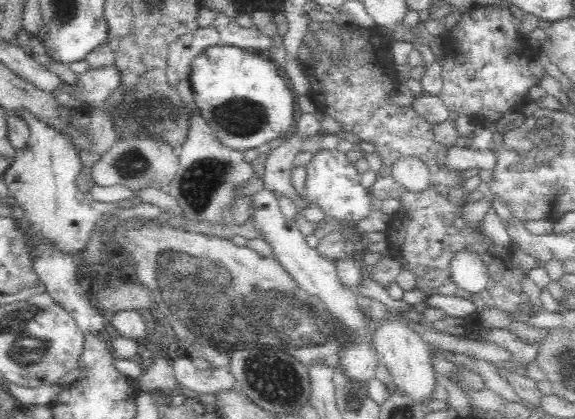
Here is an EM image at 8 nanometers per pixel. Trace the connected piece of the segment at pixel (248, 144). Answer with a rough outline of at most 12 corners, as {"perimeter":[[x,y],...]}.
{"perimeter":[[224,44],[191,65],[195,105],[224,147],[294,129],[297,94],[271,59]]}

